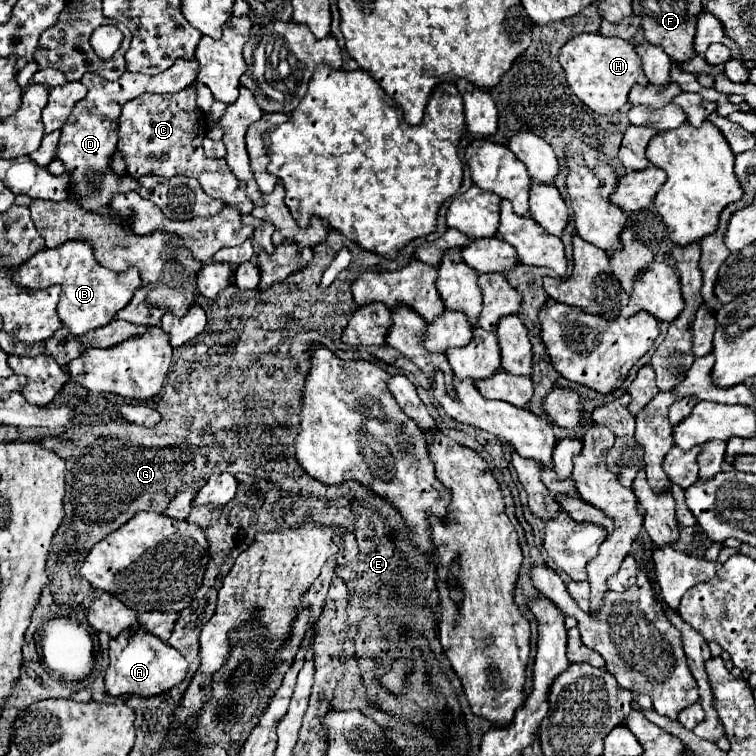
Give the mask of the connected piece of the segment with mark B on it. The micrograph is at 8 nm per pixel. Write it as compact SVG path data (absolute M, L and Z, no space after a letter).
M66 241L60 247L34 253L26 263L12 269L12 279L30 289L60 285L62 297L58 303L58 317L62 325L72 331L72 335L84 335L90 329L108 325L112 315L126 307L132 293L140 287L140 273L136 269L114 273L102 267L92 255L92 245L84 241Z

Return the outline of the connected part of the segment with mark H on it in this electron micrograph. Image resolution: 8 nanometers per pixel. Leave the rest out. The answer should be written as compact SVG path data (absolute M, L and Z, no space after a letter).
M584 33L568 43L560 51L560 65L566 73L566 81L572 93L596 113L616 113L626 105L628 93L634 83L648 85L648 79L640 67L640 55L634 45L620 37L602 37L600 33Z

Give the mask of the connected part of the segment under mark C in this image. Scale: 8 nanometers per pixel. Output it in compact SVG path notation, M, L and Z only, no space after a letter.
M192 87L178 93L138 95L122 107L118 125L118 151L126 161L128 175L134 179L144 175L196 177L206 195L222 199L230 207L238 207L242 215L252 211L254 203L248 199L244 183L240 183L240 179L228 171L228 163L204 155L202 139L206 131L206 117L196 105L196 91Z

